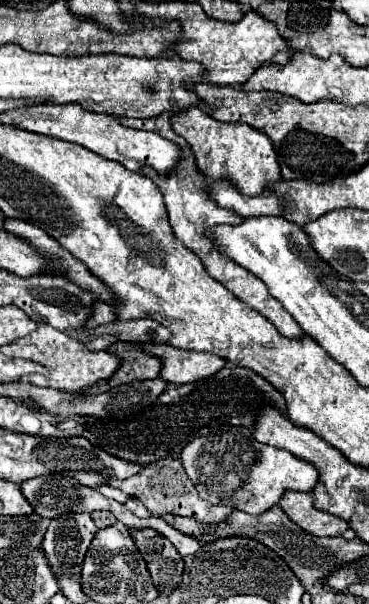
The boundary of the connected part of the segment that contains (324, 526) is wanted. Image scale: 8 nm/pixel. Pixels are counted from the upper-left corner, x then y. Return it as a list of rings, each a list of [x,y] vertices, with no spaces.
[[[285,491],[279,505],[291,521],[295,521],[303,531],[317,537],[337,537],[343,535],[343,531],[349,527],[345,519],[319,511],[313,505],[313,493]]]

